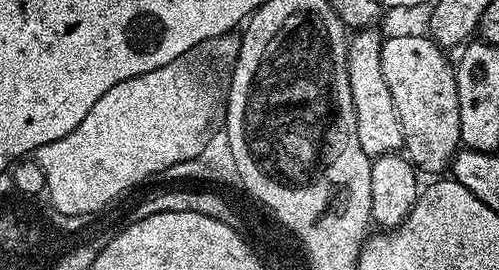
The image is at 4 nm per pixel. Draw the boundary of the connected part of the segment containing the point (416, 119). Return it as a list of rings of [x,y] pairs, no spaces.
[[[404,33],[401,37],[384,37],[384,46],[382,47],[382,75],[386,75],[386,87],[390,87],[390,95],[394,99],[394,107],[398,111],[398,123],[402,127],[402,135],[404,136],[403,152],[406,154],[409,161],[421,174],[436,173],[432,175],[440,175],[440,173],[449,168],[453,157],[456,156],[458,150],[461,148],[460,143],[460,116],[458,115],[458,87],[456,86],[456,70],[453,62],[448,62],[449,54],[441,49],[431,37],[421,35],[421,37],[411,37],[410,34]]]

